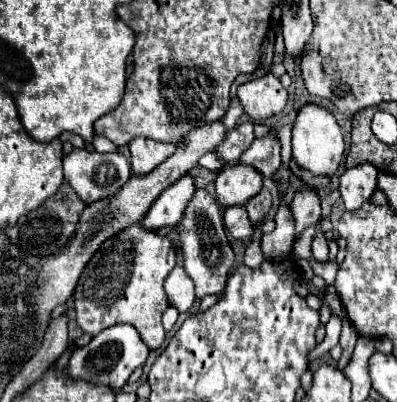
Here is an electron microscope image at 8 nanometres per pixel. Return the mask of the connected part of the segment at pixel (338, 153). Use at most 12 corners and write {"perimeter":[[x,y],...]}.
{"perimeter":[[301,107],[293,159],[313,175],[333,175],[343,133],[333,111]]}

